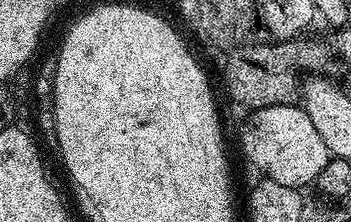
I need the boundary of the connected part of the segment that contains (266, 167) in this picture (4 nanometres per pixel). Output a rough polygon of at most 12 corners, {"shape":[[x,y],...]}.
{"shape":[[302,105],[250,111],[239,134],[263,178],[304,188],[329,157]]}

